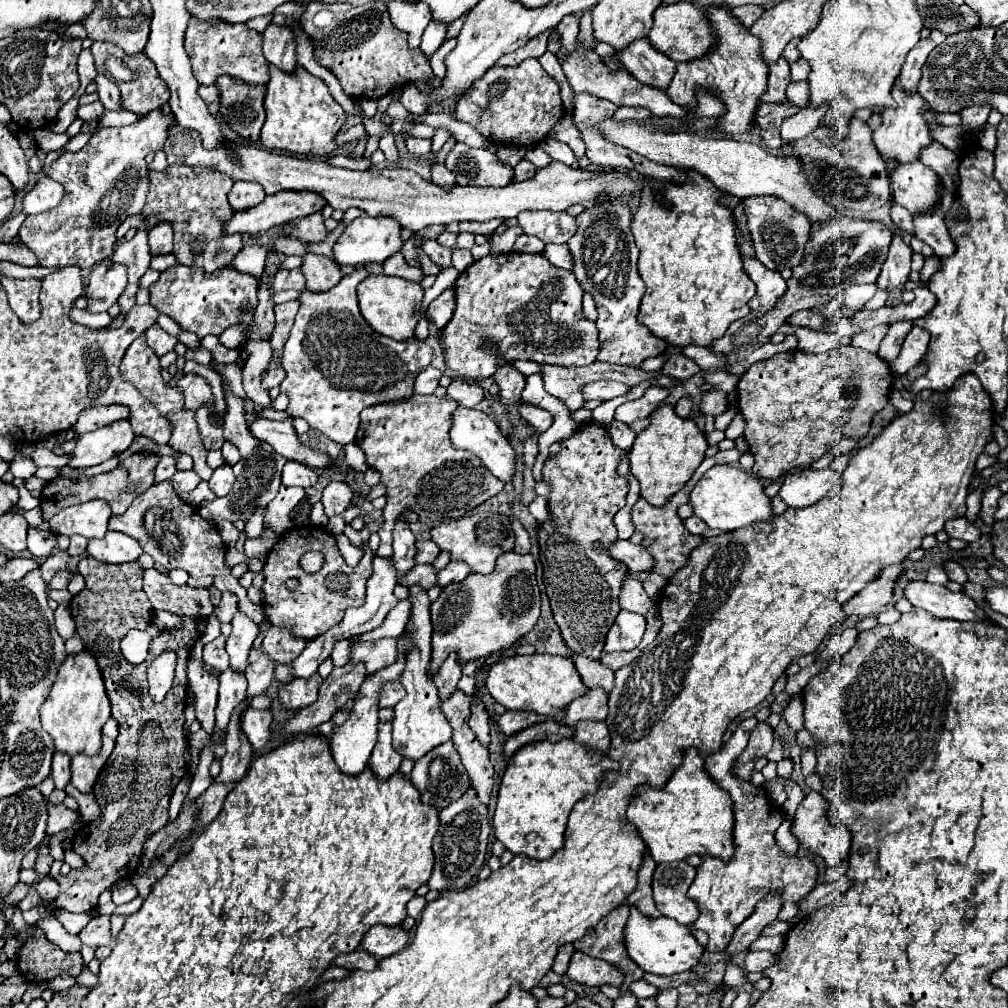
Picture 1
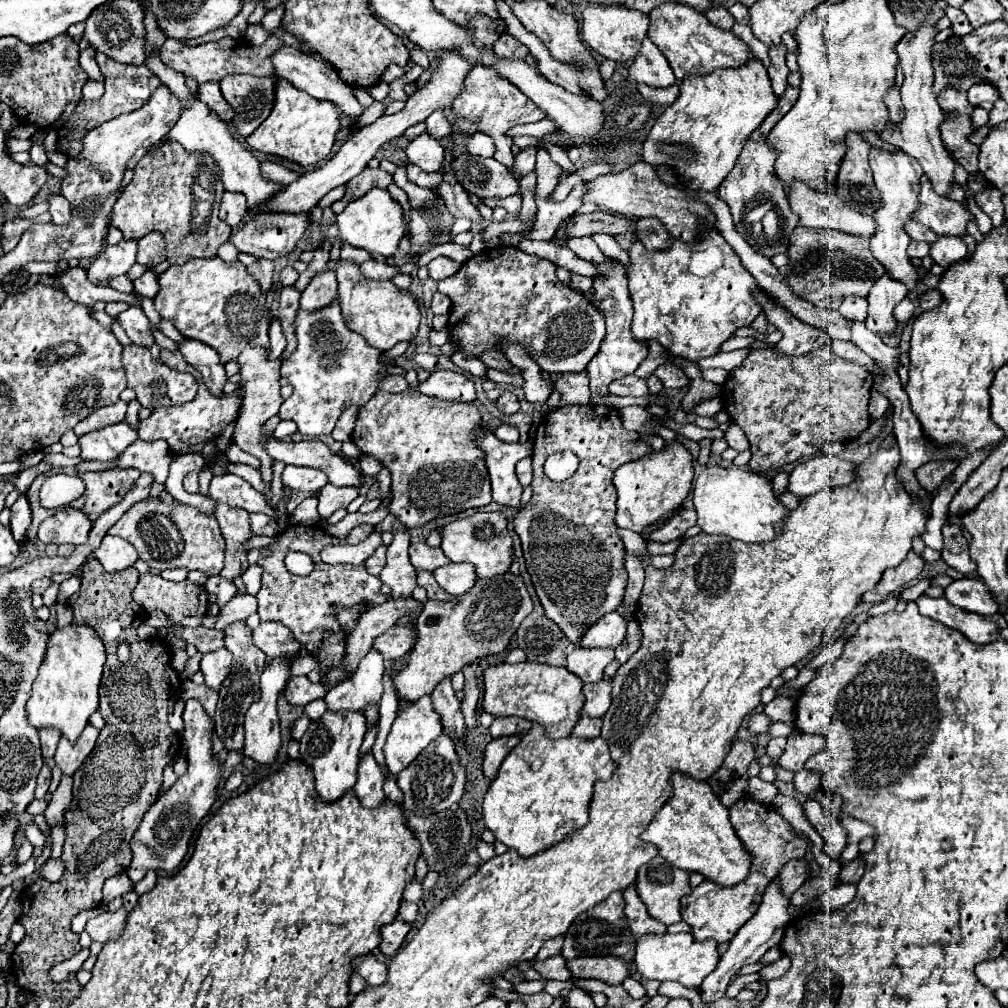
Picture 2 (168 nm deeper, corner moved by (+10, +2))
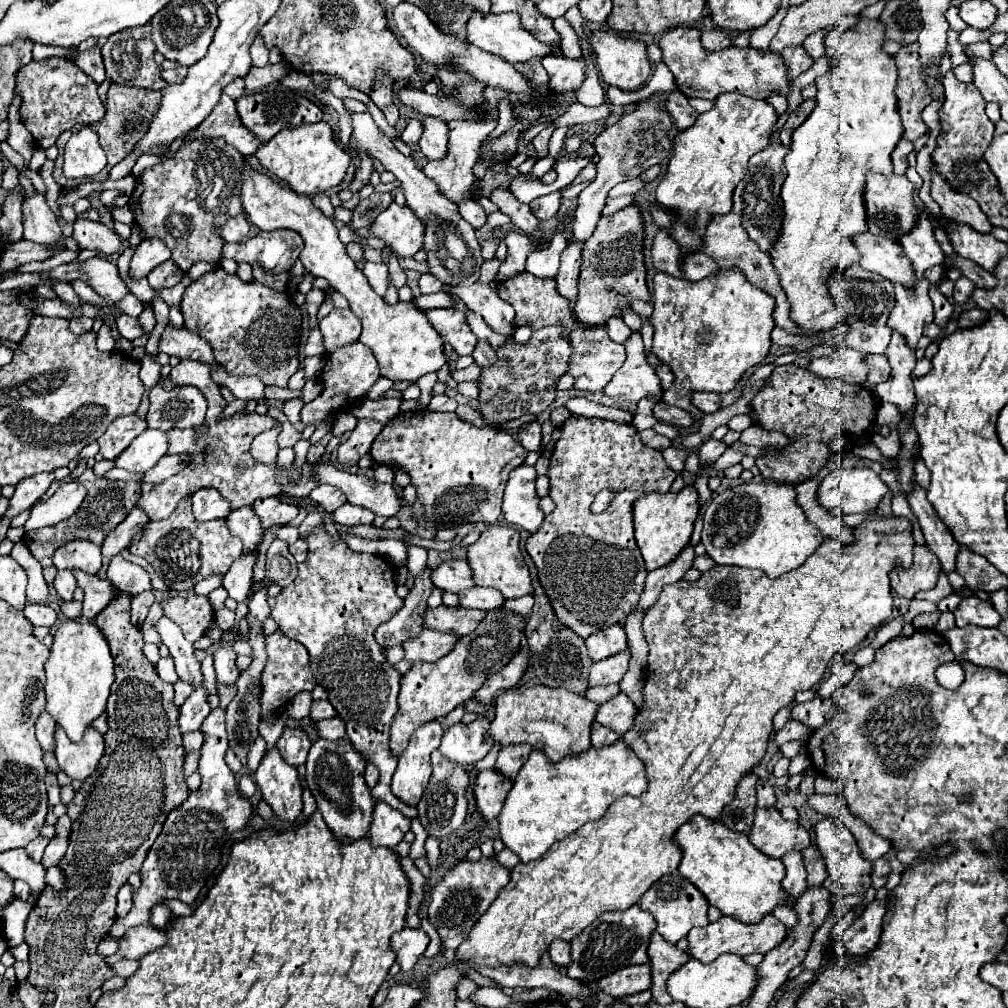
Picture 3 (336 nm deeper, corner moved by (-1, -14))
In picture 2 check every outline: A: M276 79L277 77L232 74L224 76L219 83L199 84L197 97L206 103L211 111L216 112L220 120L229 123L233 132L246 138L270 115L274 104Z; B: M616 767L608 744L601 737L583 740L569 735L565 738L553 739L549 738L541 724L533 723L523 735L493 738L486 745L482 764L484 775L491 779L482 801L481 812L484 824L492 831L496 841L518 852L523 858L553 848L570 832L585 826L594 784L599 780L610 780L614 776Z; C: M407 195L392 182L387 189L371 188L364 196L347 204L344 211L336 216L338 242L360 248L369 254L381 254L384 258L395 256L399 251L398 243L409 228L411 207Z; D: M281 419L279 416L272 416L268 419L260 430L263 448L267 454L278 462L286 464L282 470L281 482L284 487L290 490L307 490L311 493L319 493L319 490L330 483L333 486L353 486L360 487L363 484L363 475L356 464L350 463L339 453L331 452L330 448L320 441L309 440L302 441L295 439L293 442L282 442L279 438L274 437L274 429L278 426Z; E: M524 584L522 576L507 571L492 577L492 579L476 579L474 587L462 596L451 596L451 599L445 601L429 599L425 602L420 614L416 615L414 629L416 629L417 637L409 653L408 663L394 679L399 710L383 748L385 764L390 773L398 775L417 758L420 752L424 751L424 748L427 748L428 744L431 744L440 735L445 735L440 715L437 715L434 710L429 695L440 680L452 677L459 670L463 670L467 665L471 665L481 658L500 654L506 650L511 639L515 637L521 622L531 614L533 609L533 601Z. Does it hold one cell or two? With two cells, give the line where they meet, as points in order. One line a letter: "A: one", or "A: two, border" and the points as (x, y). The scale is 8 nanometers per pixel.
A: two, border (219, 83), (220, 93), (233, 113), (231, 120), (228, 122)
B: two, border (523, 735), (505, 756), (493, 779)
C: two, border (387, 189), (402, 208), (404, 225), (407, 228)
D: two, border (286, 465), (292, 463), (294, 465), (316, 467), (326, 476), (328, 482)
E: two, border (428, 695), (424, 694), (411, 702), (407, 699), (398, 698)

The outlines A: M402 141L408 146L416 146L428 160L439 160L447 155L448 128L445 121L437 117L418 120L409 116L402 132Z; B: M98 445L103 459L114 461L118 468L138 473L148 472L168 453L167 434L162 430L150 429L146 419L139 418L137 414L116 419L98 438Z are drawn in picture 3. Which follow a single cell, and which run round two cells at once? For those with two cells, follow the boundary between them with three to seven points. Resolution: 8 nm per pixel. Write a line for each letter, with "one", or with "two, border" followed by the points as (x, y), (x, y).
A: two, border (420, 120), (422, 132), (416, 142), (417, 144)
B: two, border (148, 427), (130, 443), (114, 461)

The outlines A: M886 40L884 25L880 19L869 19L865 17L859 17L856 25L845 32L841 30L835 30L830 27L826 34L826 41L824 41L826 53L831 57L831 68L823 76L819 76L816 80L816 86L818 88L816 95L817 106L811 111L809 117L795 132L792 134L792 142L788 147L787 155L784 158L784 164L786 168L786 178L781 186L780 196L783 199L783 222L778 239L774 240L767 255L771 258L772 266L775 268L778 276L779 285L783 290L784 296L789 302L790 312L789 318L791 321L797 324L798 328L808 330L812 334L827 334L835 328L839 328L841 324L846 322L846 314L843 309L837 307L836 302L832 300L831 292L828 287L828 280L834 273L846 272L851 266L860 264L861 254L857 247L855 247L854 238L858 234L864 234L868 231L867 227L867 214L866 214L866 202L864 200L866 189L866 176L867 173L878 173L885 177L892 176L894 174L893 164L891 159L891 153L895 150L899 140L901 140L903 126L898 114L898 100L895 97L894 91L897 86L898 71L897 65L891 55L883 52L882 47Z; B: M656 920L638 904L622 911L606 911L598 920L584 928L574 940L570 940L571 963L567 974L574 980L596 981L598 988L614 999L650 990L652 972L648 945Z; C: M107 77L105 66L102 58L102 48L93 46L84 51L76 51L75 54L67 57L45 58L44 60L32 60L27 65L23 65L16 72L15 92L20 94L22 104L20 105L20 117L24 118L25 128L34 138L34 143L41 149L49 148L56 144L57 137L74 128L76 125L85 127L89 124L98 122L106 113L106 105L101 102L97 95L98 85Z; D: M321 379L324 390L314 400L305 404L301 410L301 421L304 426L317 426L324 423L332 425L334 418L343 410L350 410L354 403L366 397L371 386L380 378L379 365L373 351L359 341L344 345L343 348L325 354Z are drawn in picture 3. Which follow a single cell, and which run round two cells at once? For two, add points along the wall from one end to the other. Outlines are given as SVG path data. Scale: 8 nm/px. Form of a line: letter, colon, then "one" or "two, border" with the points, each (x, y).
A: one
B: two, border (649, 963), (626, 965), (604, 975), (596, 981)
C: two, border (67, 58), (83, 70), (98, 84)
D: one

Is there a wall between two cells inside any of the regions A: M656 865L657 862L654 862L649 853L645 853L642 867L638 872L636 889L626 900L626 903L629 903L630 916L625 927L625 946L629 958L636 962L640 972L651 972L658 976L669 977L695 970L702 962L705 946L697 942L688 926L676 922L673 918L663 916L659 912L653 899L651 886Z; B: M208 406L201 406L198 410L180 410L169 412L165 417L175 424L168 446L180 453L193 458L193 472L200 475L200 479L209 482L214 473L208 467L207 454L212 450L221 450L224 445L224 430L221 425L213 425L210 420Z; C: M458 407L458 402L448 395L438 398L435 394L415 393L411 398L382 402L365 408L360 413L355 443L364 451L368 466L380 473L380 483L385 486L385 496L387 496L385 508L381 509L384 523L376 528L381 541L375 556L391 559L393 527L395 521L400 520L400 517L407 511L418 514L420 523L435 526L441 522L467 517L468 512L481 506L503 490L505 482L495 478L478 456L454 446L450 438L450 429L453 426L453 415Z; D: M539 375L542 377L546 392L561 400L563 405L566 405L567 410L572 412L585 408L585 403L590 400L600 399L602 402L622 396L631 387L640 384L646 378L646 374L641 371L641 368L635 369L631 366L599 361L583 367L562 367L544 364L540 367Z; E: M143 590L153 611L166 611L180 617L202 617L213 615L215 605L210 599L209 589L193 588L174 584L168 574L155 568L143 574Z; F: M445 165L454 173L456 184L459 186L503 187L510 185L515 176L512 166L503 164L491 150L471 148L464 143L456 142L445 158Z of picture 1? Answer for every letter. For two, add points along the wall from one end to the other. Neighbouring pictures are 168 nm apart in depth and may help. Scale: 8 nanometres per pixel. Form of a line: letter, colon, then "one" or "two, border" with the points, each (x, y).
A: two, border (630, 907), (636, 908), (648, 917), (662, 916)
B: two, border (195, 411), (193, 419), (199, 430), (199, 438), (201, 443), (209, 450)
C: one
D: two, border (631, 386), (610, 379), (592, 381), (581, 390), (586, 401)
E: one
F: one

